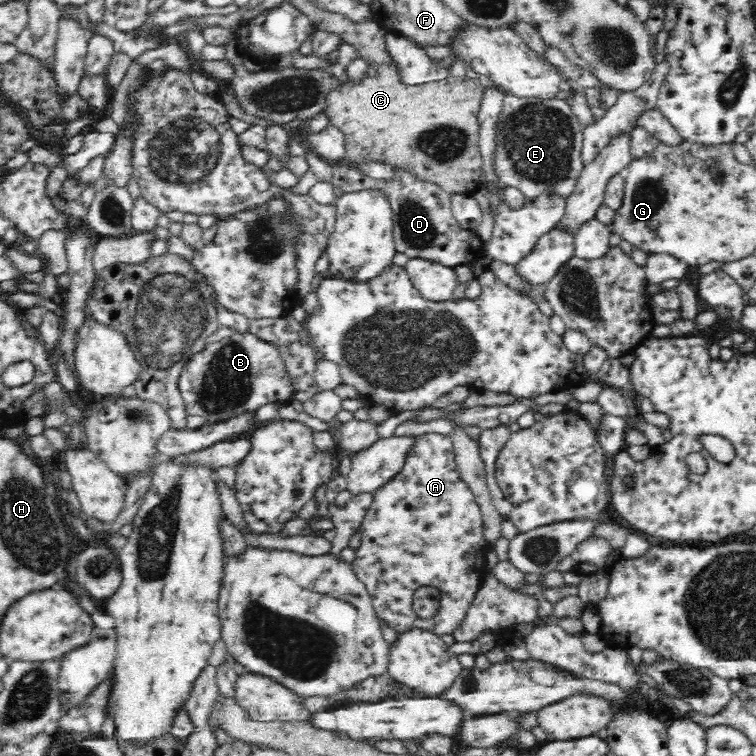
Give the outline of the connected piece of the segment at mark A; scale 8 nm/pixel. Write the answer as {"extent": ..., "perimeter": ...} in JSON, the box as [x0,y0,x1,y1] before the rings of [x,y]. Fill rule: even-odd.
{"extent":[351,434,489,637],"perimeter":[[[422,434],[414,437],[401,471],[373,492],[372,502],[366,511],[359,534],[360,542],[355,544],[356,559],[351,565],[372,597],[374,612],[377,612],[378,618],[398,633],[419,628],[439,637],[442,634],[452,634],[466,616],[467,605],[474,600],[479,582],[487,572],[485,552],[489,546],[483,538],[480,507],[469,484],[462,480],[461,473],[458,472],[450,436]],[[418,586],[435,586],[441,590],[440,608],[432,618],[418,618],[412,610],[412,594]]]}

